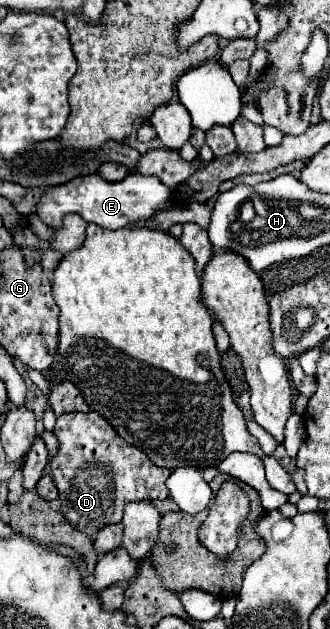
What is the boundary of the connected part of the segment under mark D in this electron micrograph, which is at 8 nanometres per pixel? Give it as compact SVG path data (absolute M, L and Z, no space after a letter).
M64 413L58 417L54 433L60 441L60 451L50 465L60 493L62 513L74 529L80 529L88 537L94 537L106 525L120 523L122 509L130 501L170 497L164 483L172 469L154 465L144 451L126 443L100 413Z

